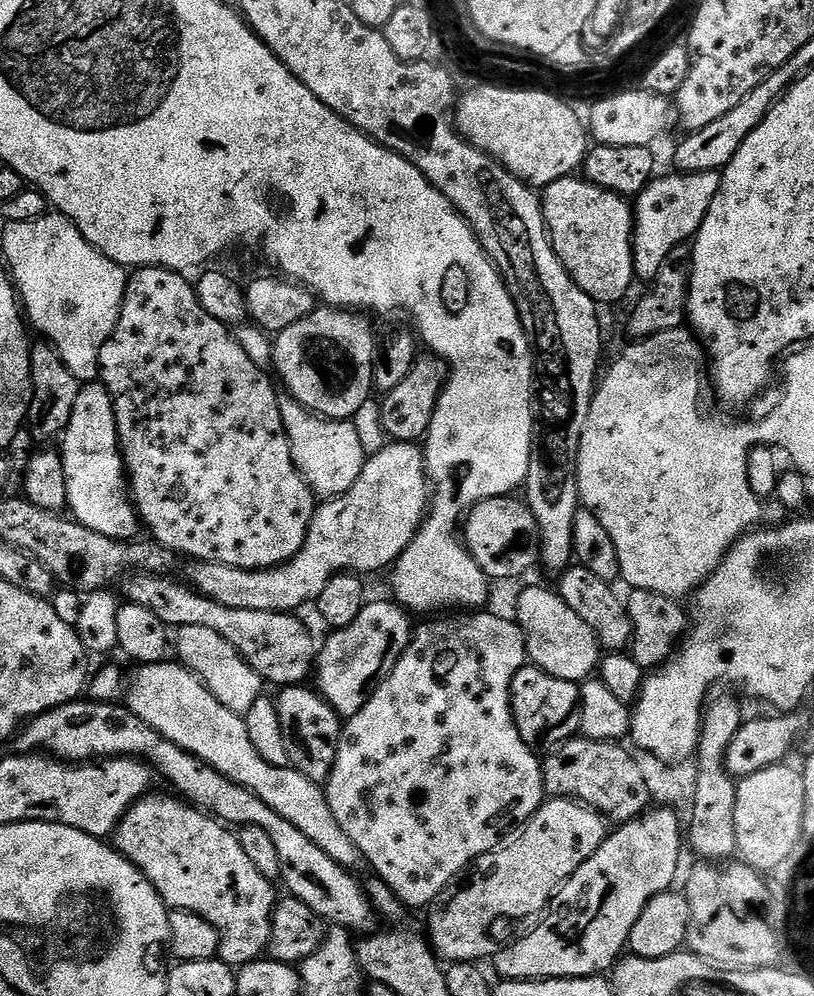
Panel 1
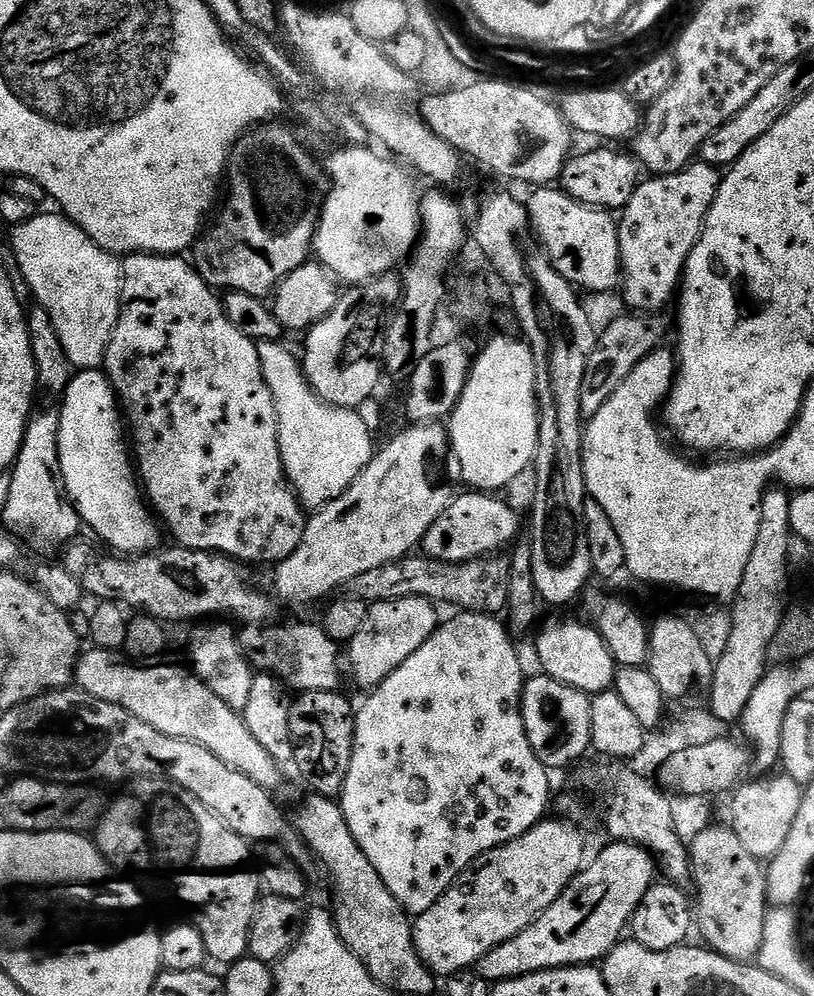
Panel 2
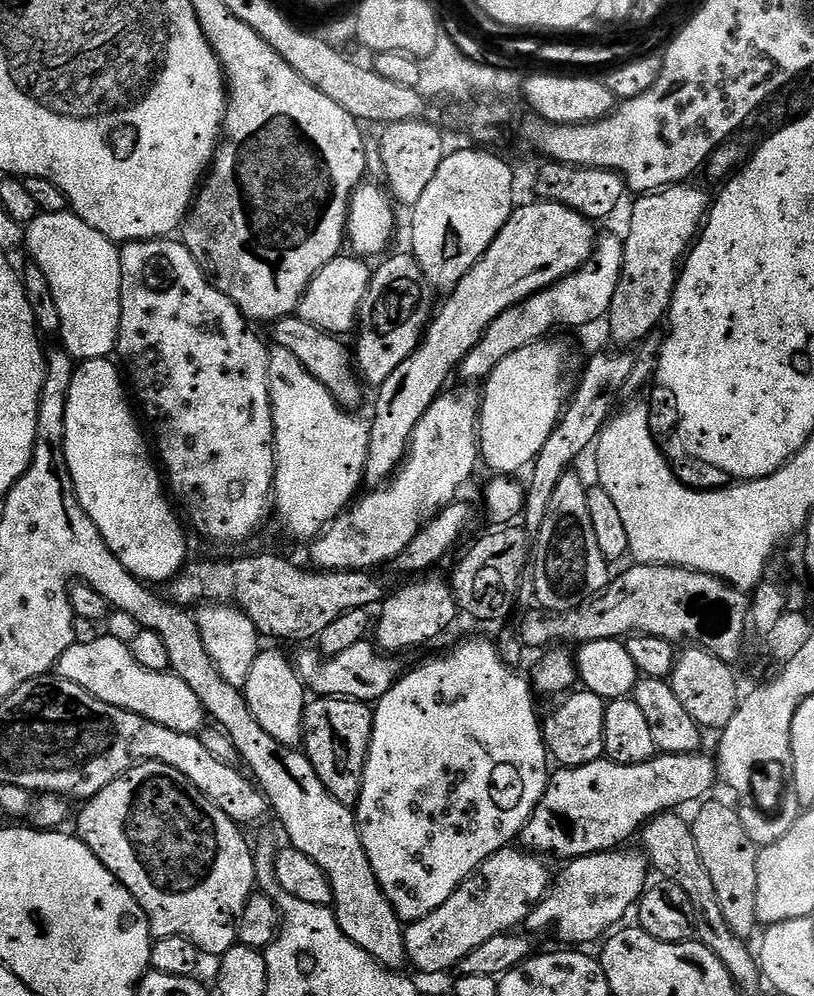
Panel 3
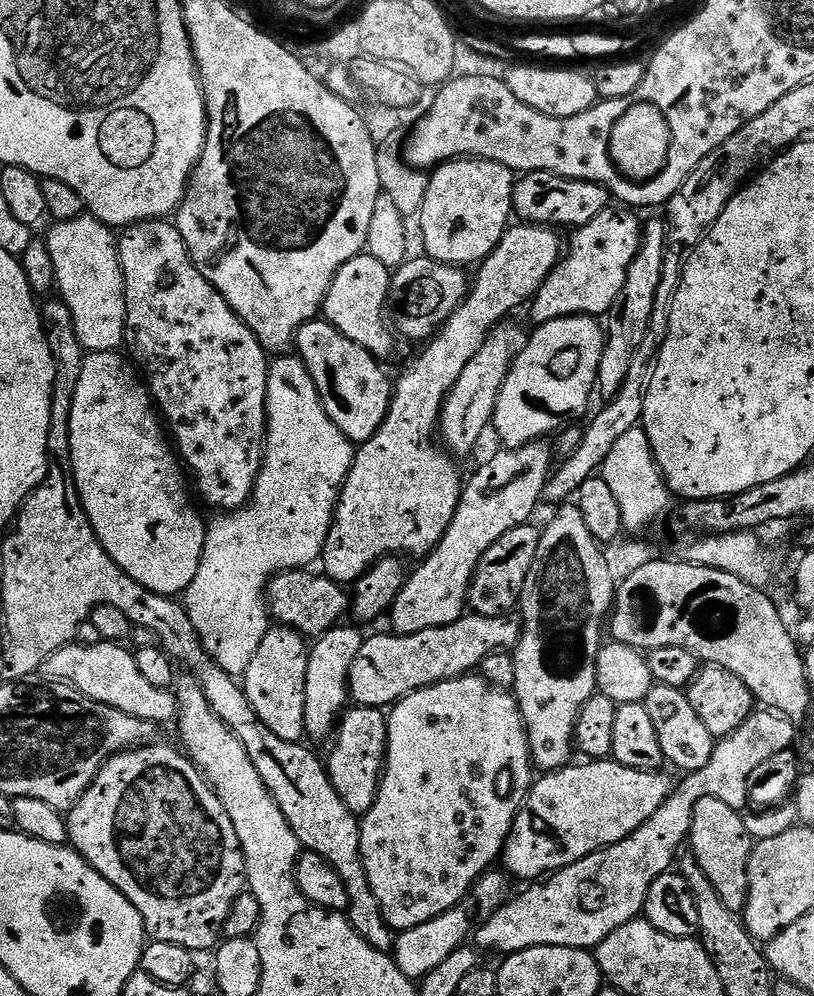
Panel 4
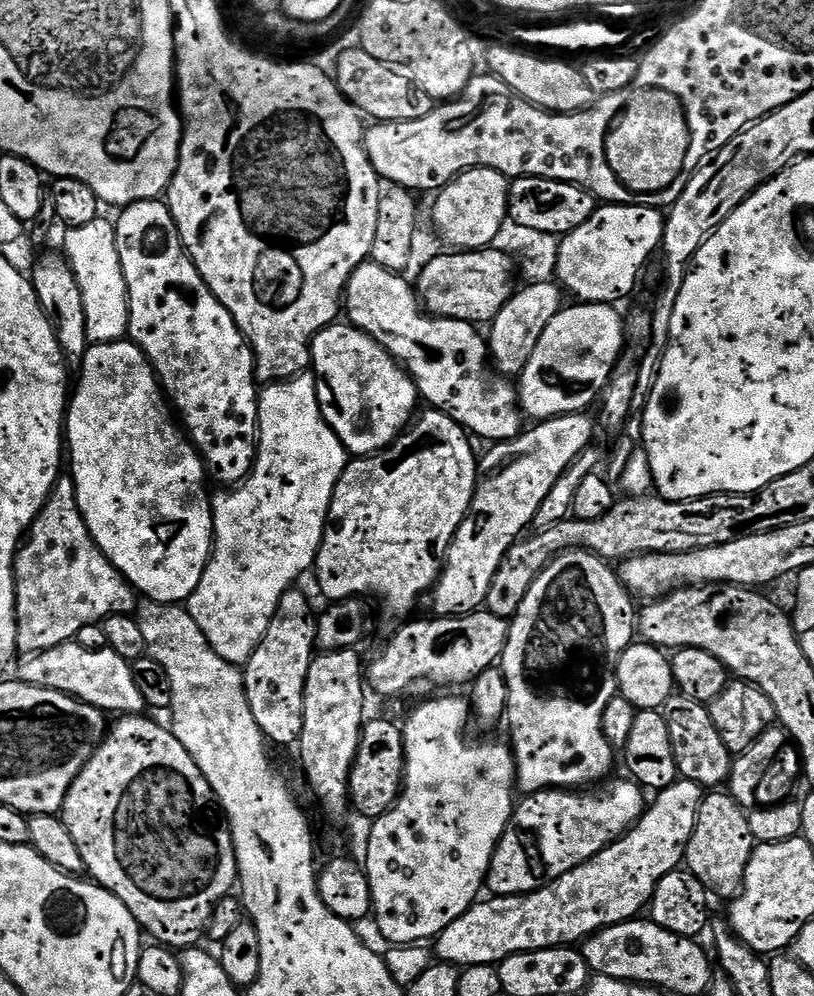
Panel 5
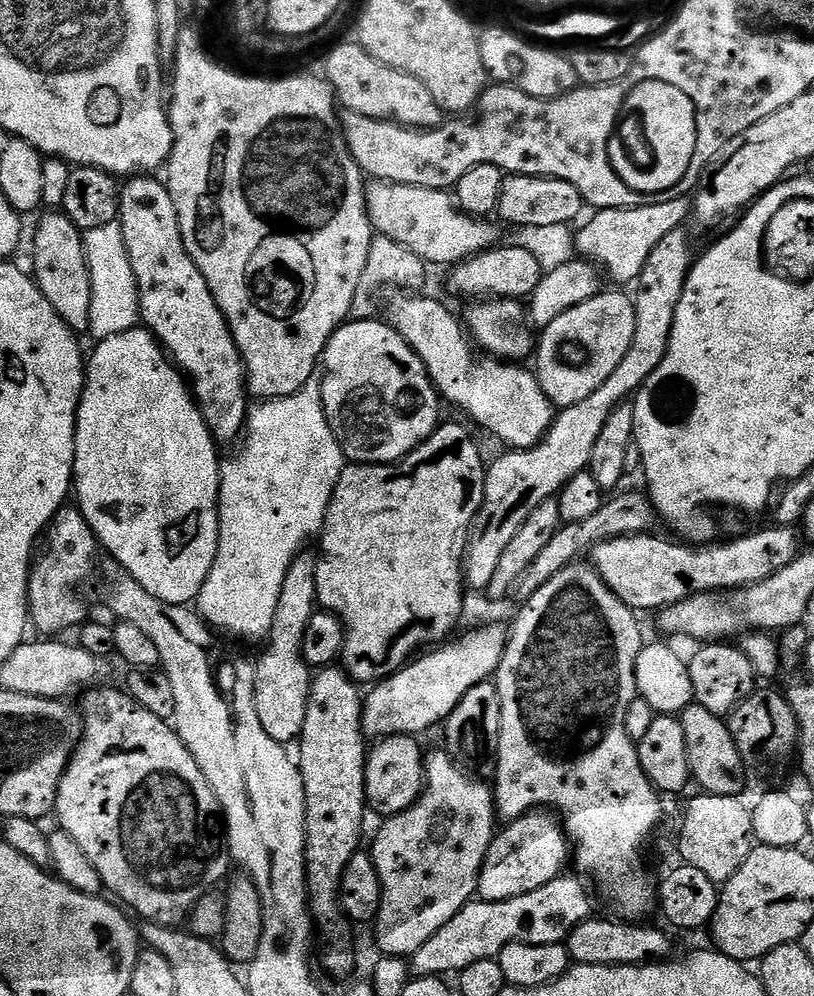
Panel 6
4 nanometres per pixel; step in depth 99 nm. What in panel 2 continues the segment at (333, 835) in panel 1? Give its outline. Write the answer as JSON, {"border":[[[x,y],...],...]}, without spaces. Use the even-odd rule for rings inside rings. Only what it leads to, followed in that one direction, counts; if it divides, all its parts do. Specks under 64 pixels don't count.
{"border":[[[93,647],[91,651],[85,651],[76,661],[74,684],[79,691],[130,710],[138,718],[150,722],[150,726],[162,730],[162,734],[206,746],[206,750],[218,754],[226,766],[234,766],[234,770],[254,778],[254,782],[268,792],[275,793],[276,788],[283,786],[281,765],[268,753],[266,746],[250,734],[243,715],[214,694],[197,675],[180,668],[156,668],[160,666],[141,666],[127,659],[119,660],[116,657],[119,655],[112,650]]]}

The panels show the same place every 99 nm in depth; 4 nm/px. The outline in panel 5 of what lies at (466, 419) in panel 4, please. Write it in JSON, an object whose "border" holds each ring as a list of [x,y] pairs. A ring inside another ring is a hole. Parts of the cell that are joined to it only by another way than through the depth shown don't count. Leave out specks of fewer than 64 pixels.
{"border":[[[552,280],[525,283],[523,287],[512,293],[501,312],[491,321],[489,332],[486,332],[491,363],[494,368],[496,364],[495,371],[504,378],[519,377],[526,362],[530,362],[530,354],[534,354],[534,346],[538,346],[538,338],[542,338],[542,330],[550,326],[550,322],[566,304],[564,289]]]}

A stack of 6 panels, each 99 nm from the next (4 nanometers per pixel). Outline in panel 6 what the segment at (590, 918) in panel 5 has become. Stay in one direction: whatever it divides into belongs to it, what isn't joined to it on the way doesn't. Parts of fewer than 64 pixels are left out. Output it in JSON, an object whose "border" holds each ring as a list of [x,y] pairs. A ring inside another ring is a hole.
{"border":[[[561,874],[546,886],[534,890],[530,894],[522,894],[518,898],[510,898],[502,902],[488,902],[477,899],[469,902],[462,911],[426,946],[418,949],[410,958],[410,968],[416,976],[447,977],[447,972],[458,974],[466,970],[466,966],[474,966],[474,962],[495,960],[500,951],[511,944],[564,944],[568,935],[583,920],[589,919],[592,912],[592,896],[588,888],[575,875]]]}

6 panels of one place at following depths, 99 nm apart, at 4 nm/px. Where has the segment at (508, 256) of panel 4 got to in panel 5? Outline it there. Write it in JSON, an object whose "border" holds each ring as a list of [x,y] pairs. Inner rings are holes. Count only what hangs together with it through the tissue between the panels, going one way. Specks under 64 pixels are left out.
{"border":[[[428,410],[425,416],[423,414],[417,415],[410,427],[401,432],[400,437],[383,452],[373,452],[370,456],[349,459],[342,478],[338,478],[338,486],[334,490],[334,498],[328,511],[328,525],[324,531],[322,546],[319,554],[316,555],[314,565],[314,577],[316,576],[321,590],[324,591],[325,601],[348,600],[352,596],[361,598],[377,596],[380,600],[388,600],[384,604],[384,612],[388,616],[393,616],[398,620],[397,622],[407,621],[413,615],[411,612],[415,610],[420,596],[427,597],[435,588],[436,580],[444,570],[444,559],[450,550],[450,542],[454,538],[458,526],[462,526],[462,522],[472,505],[478,475],[478,452],[472,449],[471,442],[473,443],[464,425],[454,422],[454,418],[450,418],[445,412]]]}

